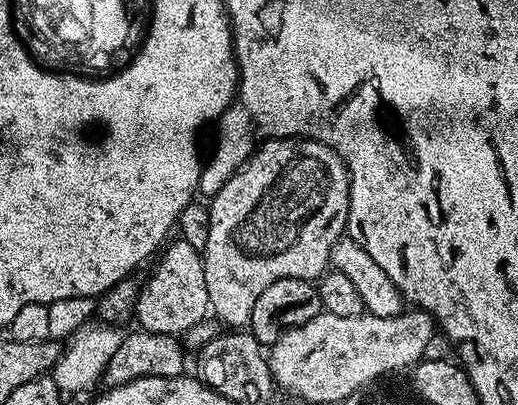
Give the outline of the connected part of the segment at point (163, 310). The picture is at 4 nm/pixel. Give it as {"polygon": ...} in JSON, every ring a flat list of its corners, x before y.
{"polygon":[[176,238,159,253,155,264,156,269,149,274,148,281,143,281,136,299,135,323,140,323,137,325,146,332,183,337,190,326,198,326,198,322,202,322,210,312,201,249]]}

